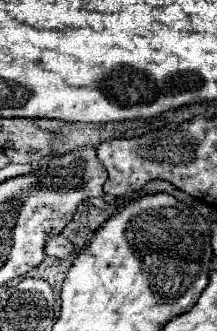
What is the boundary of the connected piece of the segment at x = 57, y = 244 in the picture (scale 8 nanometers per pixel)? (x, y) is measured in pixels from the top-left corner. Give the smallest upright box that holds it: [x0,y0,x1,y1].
[47,233,79,259]

